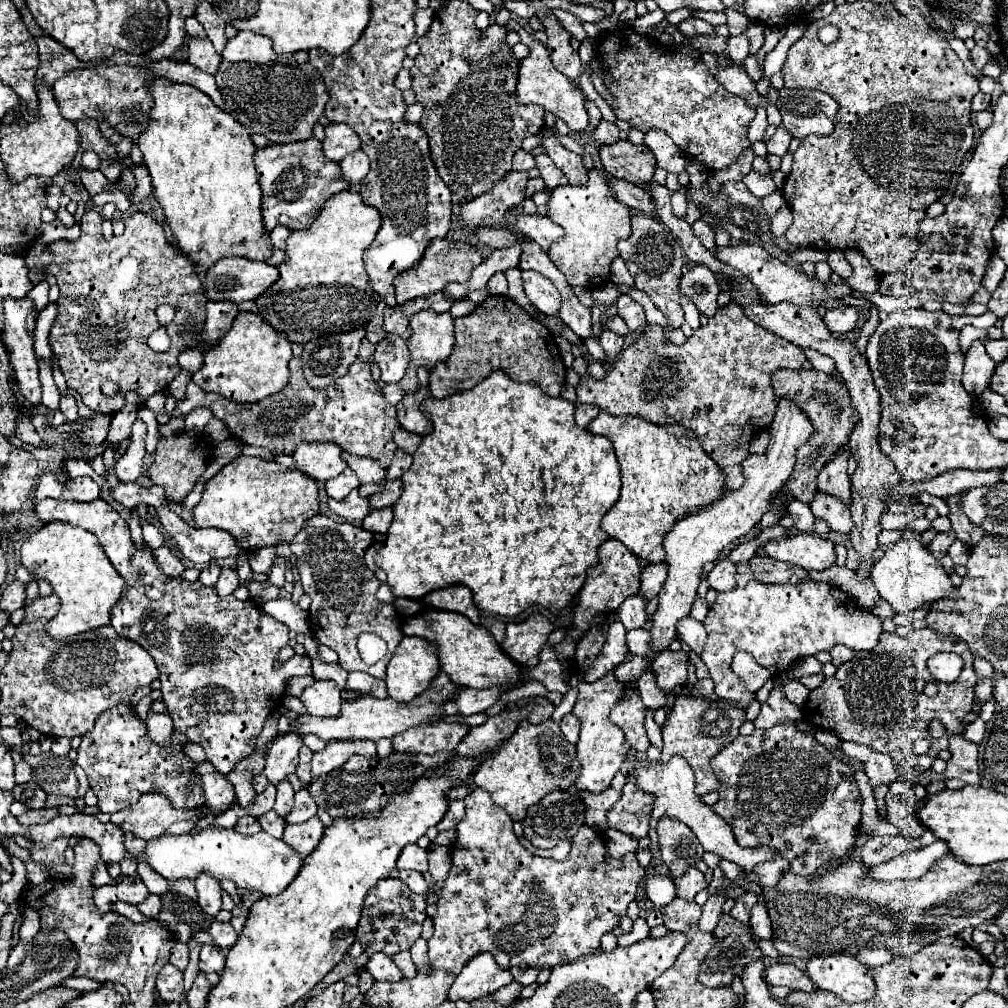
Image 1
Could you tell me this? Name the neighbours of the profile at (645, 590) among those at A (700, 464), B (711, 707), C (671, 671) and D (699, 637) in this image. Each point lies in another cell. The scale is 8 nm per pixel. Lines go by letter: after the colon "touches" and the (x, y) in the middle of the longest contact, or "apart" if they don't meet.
A: touches (654, 562)
B: apart
C: apart
D: apart

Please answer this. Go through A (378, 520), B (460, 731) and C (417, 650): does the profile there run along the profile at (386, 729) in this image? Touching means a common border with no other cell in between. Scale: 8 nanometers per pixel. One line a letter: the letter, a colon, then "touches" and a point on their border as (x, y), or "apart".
A: apart
B: touches (414, 727)
C: touches (415, 696)

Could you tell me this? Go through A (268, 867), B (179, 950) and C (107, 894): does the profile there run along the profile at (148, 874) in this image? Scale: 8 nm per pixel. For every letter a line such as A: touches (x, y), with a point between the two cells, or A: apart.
A: touches (155, 870)
B: apart
C: apart

